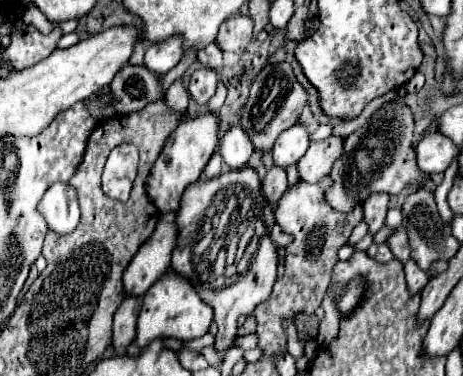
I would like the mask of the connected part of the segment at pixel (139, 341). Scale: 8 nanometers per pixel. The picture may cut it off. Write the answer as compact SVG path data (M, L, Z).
M174 271L162 275L144 295L142 311L138 315L138 331L136 331L136 345L144 349L154 339L178 339L178 341L190 341L196 337L202 337L208 333L212 323L212 307L208 307L196 289L186 283L186 279L180 279Z

